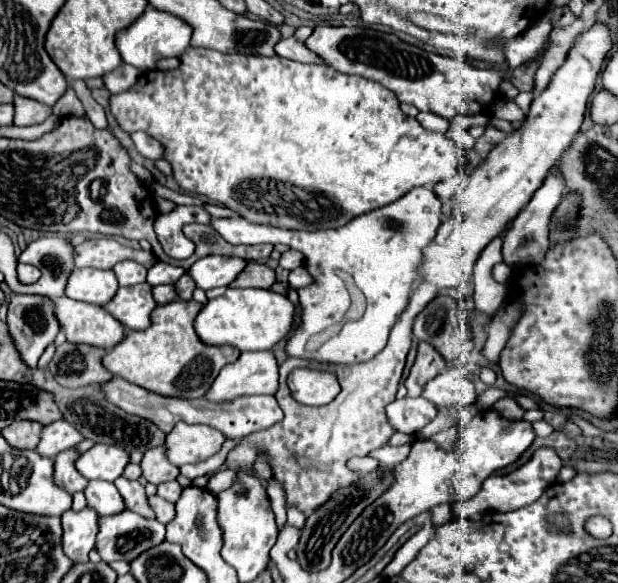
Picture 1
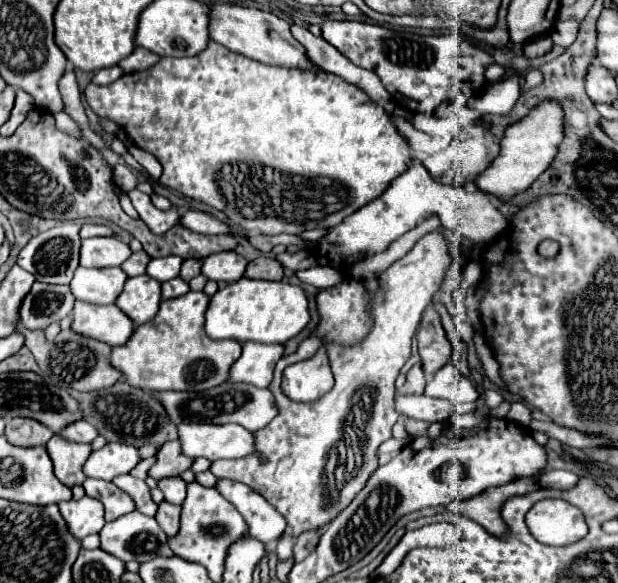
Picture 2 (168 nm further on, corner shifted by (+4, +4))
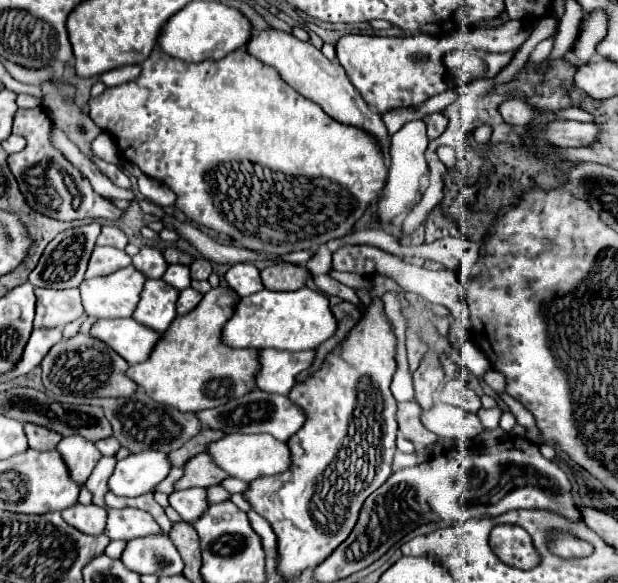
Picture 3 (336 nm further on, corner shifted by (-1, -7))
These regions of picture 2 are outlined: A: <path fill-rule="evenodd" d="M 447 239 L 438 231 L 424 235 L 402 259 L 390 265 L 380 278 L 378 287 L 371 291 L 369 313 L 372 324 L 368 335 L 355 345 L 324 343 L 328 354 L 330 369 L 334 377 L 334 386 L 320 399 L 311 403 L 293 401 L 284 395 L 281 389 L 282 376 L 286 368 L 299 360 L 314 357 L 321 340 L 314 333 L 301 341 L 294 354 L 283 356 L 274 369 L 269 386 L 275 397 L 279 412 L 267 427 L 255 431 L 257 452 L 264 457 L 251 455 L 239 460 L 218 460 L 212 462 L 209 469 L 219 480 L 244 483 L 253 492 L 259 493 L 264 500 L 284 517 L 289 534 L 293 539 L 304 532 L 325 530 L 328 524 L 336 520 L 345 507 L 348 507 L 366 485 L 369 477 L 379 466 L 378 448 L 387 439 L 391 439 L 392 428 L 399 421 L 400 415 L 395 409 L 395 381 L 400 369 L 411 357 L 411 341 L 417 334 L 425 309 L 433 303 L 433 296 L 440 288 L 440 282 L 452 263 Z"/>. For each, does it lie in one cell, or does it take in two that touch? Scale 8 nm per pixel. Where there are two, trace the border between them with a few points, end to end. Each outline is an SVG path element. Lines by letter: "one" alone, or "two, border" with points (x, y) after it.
A: one

